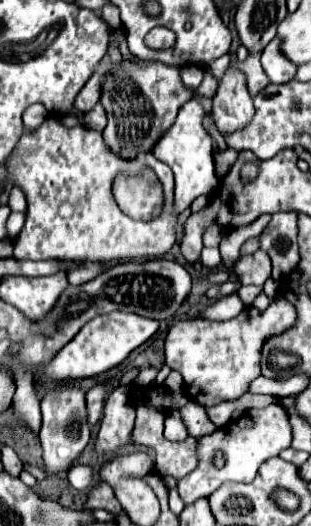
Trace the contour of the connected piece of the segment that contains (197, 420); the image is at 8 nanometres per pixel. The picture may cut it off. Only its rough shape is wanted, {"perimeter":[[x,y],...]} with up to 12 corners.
{"perimeter":[[190,399],[180,413],[190,436],[217,429],[205,408]]}

